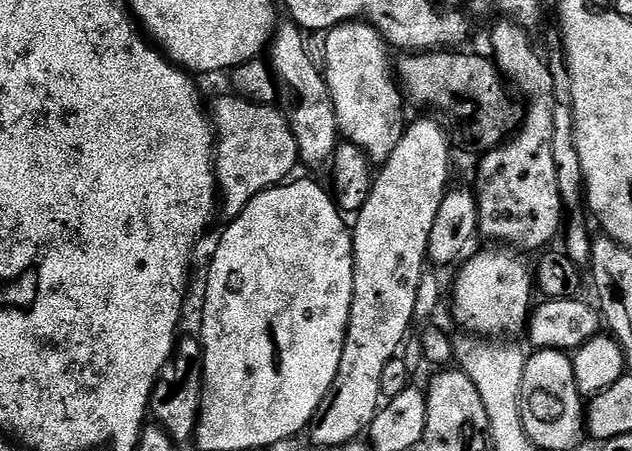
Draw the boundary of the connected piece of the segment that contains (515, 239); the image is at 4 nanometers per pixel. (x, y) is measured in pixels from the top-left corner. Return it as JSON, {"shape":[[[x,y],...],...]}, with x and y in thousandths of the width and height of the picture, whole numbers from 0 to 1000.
{"shape":[[[802,35],[785,47],[791,49],[778,58],[777,113],[785,153],[799,184],[824,220],[829,215],[835,224],[835,244],[832,235],[820,286],[804,313],[758,344],[750,406],[759,490],[758,525],[774,528],[778,534],[774,539],[816,559],[854,559],[872,548],[867,543],[878,532],[880,517],[888,517],[896,492],[896,463],[883,417],[872,319],[877,306],[877,173],[862,122],[854,122],[842,104],[842,84],[835,78],[840,73],[824,51]]]}

